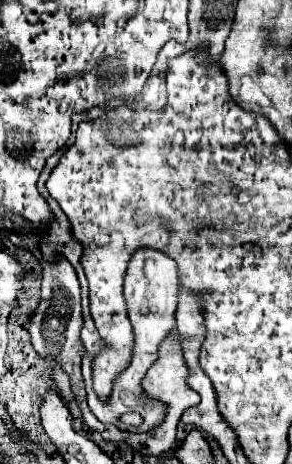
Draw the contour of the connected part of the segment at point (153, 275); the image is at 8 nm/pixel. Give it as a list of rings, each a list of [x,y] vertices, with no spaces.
[[[138,248],[130,258],[128,276],[124,280],[124,298],[128,304],[128,318],[134,328],[134,348],[132,348],[132,358],[128,366],[114,380],[114,404],[124,404],[126,412],[138,412],[142,416],[142,424],[138,428],[132,428],[134,432],[150,432],[154,426],[162,422],[162,416],[164,416],[164,404],[144,396],[140,390],[140,380],[156,360],[156,352],[164,336],[172,328],[176,328],[176,320],[174,320],[174,310],[178,300],[176,290],[178,290],[176,260],[172,260],[162,250]]]

